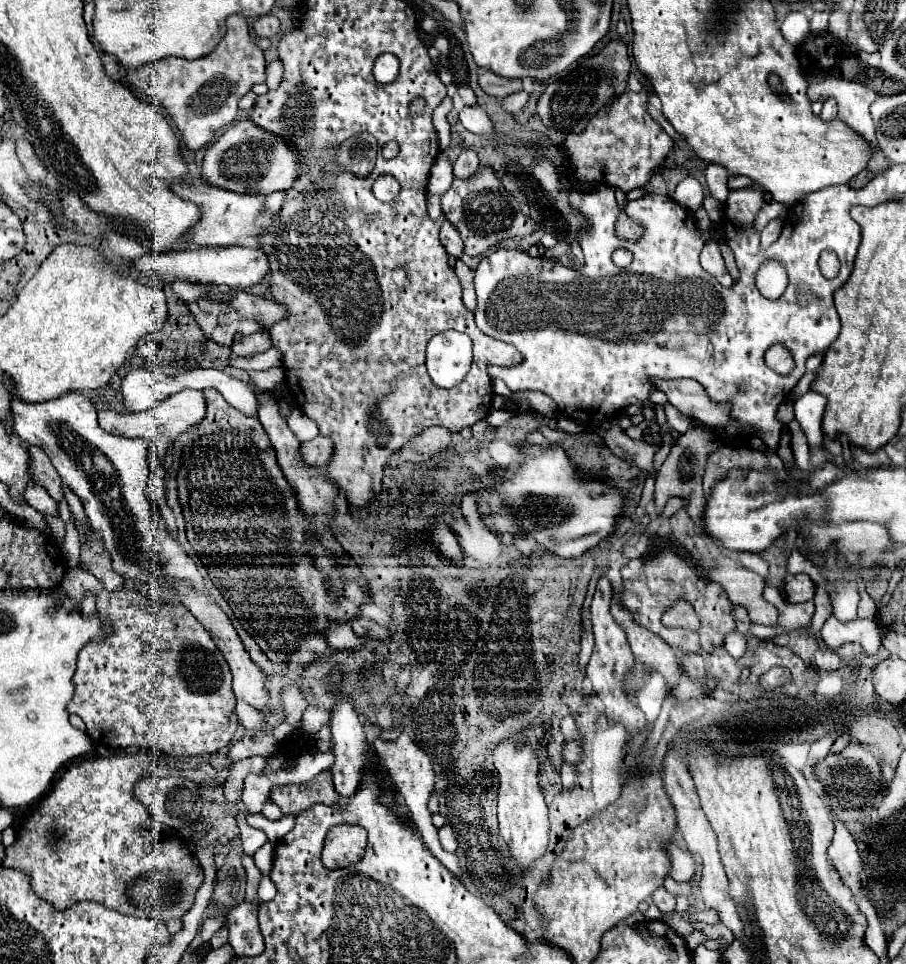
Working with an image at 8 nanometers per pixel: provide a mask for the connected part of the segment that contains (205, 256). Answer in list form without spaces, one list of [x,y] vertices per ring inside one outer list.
[[[198,247],[184,251],[168,253],[148,253],[138,261],[132,261],[136,269],[166,283],[184,281],[184,283],[208,283],[208,285],[226,285],[230,289],[248,289],[256,285],[270,273],[270,263],[266,253],[256,247]]]

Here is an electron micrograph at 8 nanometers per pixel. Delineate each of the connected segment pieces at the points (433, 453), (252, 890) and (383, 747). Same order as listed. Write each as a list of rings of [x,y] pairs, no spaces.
[[[430,427],[428,431],[422,431],[418,437],[408,441],[402,447],[400,457],[412,463],[426,463],[442,455],[450,447],[452,447],[452,431],[446,431],[446,427]]]
[[[244,855],[242,857],[242,865],[246,869],[246,897],[244,901],[246,903],[256,903],[260,905],[260,901],[256,899],[258,897],[258,885],[260,885],[260,879],[262,879],[262,873],[260,869],[254,865],[254,859],[250,855]]]
[[[402,733],[398,739],[394,741],[384,741],[384,739],[374,739],[372,741],[376,747],[376,753],[382,755],[384,759],[384,765],[386,769],[390,771],[390,777],[398,789],[398,793],[404,797],[404,803],[412,815],[412,821],[414,825],[418,827],[418,835],[424,839],[424,845],[430,849],[430,853],[434,853],[436,859],[440,859],[440,863],[444,863],[448,867],[448,871],[452,871],[454,875],[460,877],[460,867],[458,867],[458,859],[454,853],[446,853],[442,847],[440,847],[440,841],[438,841],[438,833],[436,833],[436,827],[432,825],[432,819],[430,819],[430,811],[428,811],[428,801],[430,801],[430,795],[434,791],[434,771],[432,771],[432,763],[428,759],[428,755],[406,735]]]

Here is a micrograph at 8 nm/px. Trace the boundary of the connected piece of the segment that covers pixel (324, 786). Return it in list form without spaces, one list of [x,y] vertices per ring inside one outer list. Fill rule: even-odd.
[[[324,771],[316,775],[316,779],[312,779],[310,783],[276,787],[270,799],[282,809],[284,815],[298,815],[314,803],[334,805],[338,801],[338,793],[332,787],[330,771]]]

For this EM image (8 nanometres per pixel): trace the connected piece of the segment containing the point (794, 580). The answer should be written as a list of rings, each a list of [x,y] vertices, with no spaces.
[[[800,573],[800,575],[786,575],[786,595],[790,603],[802,603],[802,601],[810,601],[814,599],[814,581]]]

